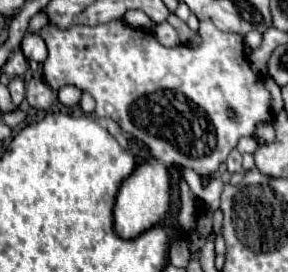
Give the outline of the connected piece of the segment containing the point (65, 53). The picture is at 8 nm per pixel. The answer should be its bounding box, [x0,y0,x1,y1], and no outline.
[41,20,271,238]

